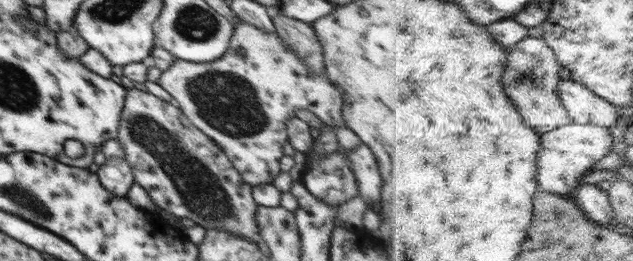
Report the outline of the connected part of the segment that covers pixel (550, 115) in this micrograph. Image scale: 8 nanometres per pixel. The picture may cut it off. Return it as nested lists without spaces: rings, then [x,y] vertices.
[[[528,36],[515,50],[510,51],[510,65],[503,84],[527,123],[543,135],[573,122],[570,110],[562,99],[562,79],[566,74],[566,68],[554,47],[543,36]]]

